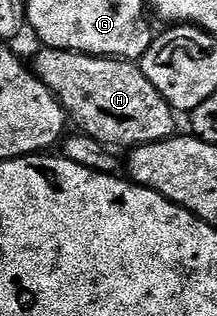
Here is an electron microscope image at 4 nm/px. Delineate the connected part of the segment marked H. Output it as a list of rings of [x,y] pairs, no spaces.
[[[47,47],[39,50],[36,57],[34,72],[39,81],[60,101],[60,106],[73,122],[78,124],[79,132],[88,137],[98,139],[98,143],[107,145],[113,150],[131,151],[139,145],[149,145],[155,141],[166,141],[169,137],[177,136],[176,117],[171,105],[163,95],[146,79],[140,70],[139,64],[118,57],[93,57],[90,53],[72,53],[69,49],[50,49]]]

